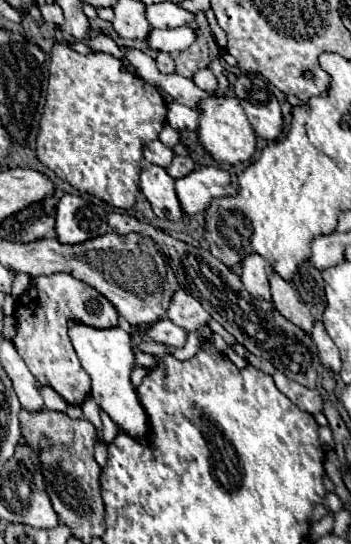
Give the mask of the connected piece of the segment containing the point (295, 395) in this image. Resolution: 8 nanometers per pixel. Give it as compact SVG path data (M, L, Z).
M275 372L273 374L273 380L277 384L277 388L289 396L299 408L311 412L311 414L317 414L321 408L323 408L323 396L317 388L305 388L303 384L297 384L293 380L289 380L283 372Z

